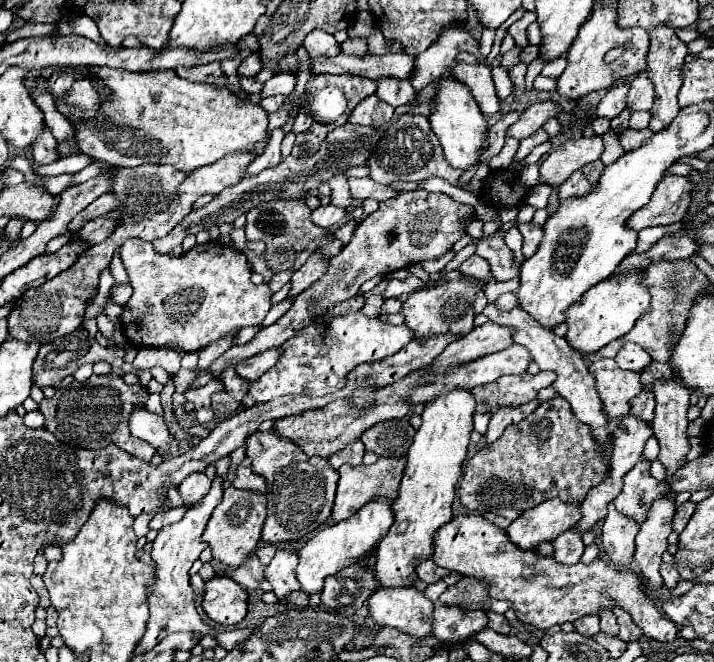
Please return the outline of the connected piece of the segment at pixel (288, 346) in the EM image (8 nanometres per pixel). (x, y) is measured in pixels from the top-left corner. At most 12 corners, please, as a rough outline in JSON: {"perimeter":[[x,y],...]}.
{"perimeter":[[321,317],[251,383],[255,403],[329,395],[361,363],[397,353],[405,325]]}

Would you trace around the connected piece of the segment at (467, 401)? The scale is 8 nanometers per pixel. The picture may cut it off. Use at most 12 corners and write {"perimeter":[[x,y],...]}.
{"perimeter":[[471,389],[425,403],[379,587],[413,585],[451,515],[473,431]]}

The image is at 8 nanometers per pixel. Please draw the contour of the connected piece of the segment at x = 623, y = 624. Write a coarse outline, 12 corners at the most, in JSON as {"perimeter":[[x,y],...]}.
{"perimeter":[[611,609],[619,621],[619,639],[633,641],[641,629],[633,623],[625,609]]}

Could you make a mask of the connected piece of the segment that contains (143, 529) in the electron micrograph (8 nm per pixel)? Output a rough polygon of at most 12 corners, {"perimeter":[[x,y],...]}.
{"perimeter":[[163,507],[143,513],[135,519],[137,537],[145,537],[149,531],[149,521]]}

